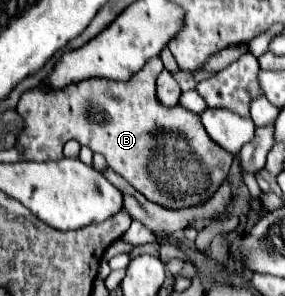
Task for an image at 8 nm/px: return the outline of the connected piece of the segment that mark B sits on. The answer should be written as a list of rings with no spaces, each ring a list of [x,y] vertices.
[[[154,57],[128,81],[92,77],[70,83],[62,89],[34,87],[32,91],[26,91],[16,107],[16,111],[26,121],[26,129],[18,139],[18,147],[26,151],[26,161],[60,161],[64,159],[64,143],[76,139],[80,145],[88,145],[94,153],[102,153],[108,165],[152,203],[158,203],[166,209],[182,209],[208,199],[228,177],[234,157],[210,141],[196,113],[190,113],[180,105],[162,107],[158,103],[154,85],[162,69],[164,65],[160,57]]]

